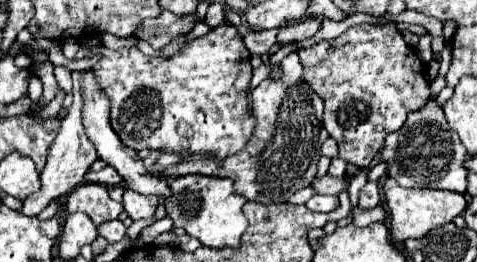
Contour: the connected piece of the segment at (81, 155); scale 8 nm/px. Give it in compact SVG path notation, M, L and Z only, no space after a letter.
M72 72L72 78L74 78L74 102L72 106L68 108L68 114L62 118L62 126L60 126L60 132L54 140L54 144L50 146L48 150L48 162L40 174L42 178L42 188L34 194L30 194L30 198L26 198L22 202L22 208L18 210L20 214L24 216L36 216L38 212L42 212L54 198L58 196L66 196L70 194L76 186L82 184L84 180L84 174L88 172L90 164L98 158L92 142L88 140L88 136L84 134L84 126L82 126L82 94L80 94L80 74L78 72Z

